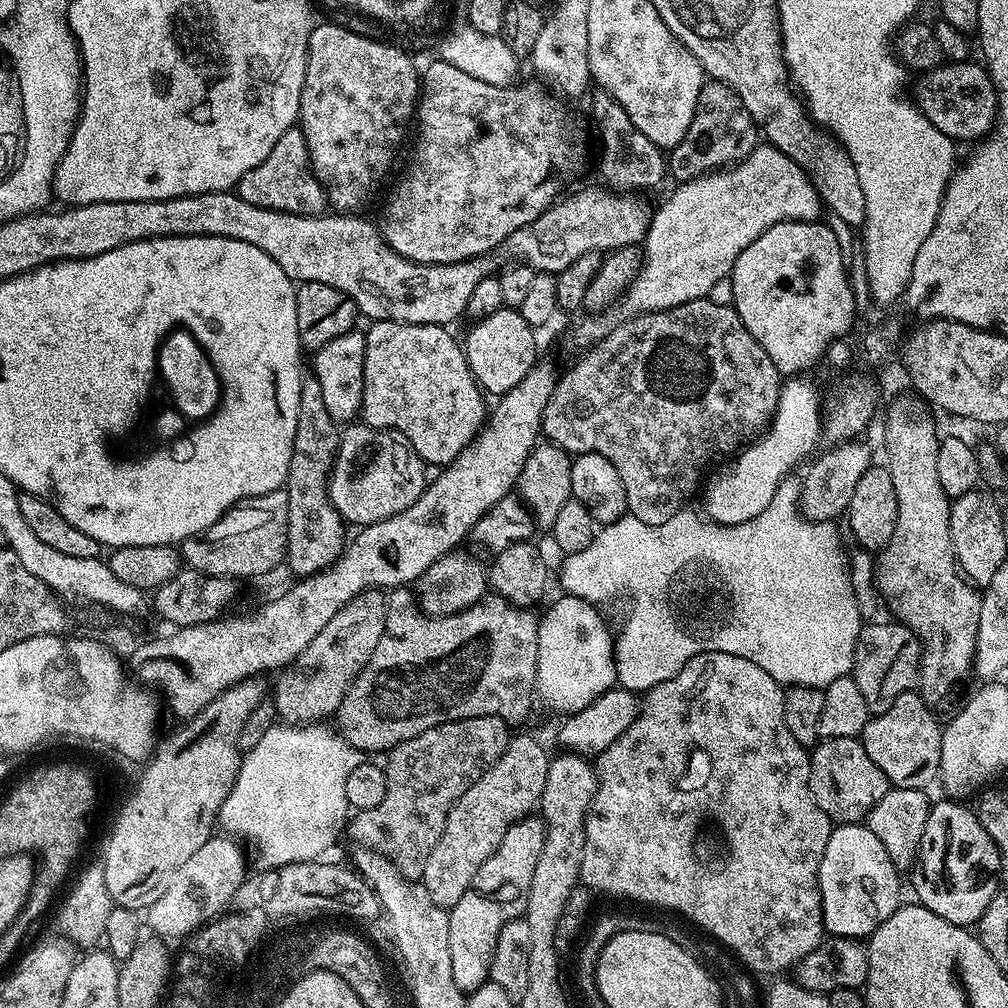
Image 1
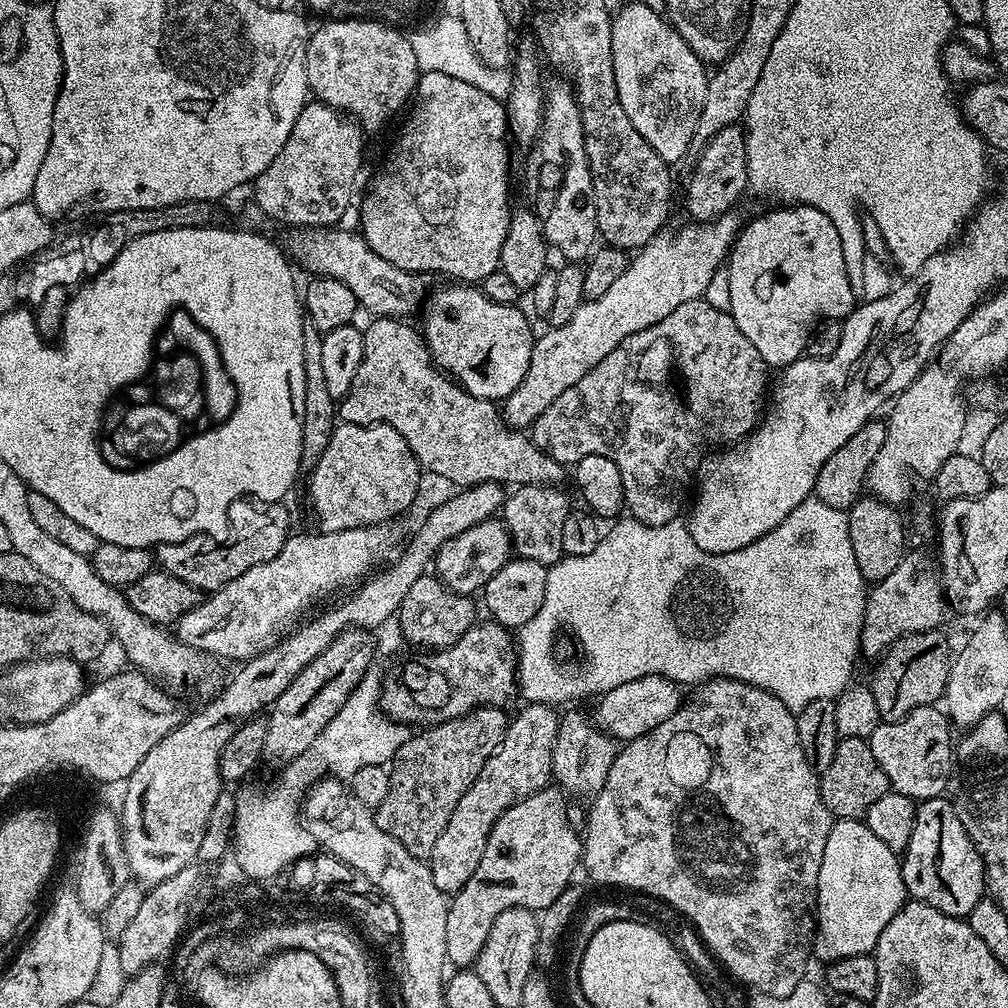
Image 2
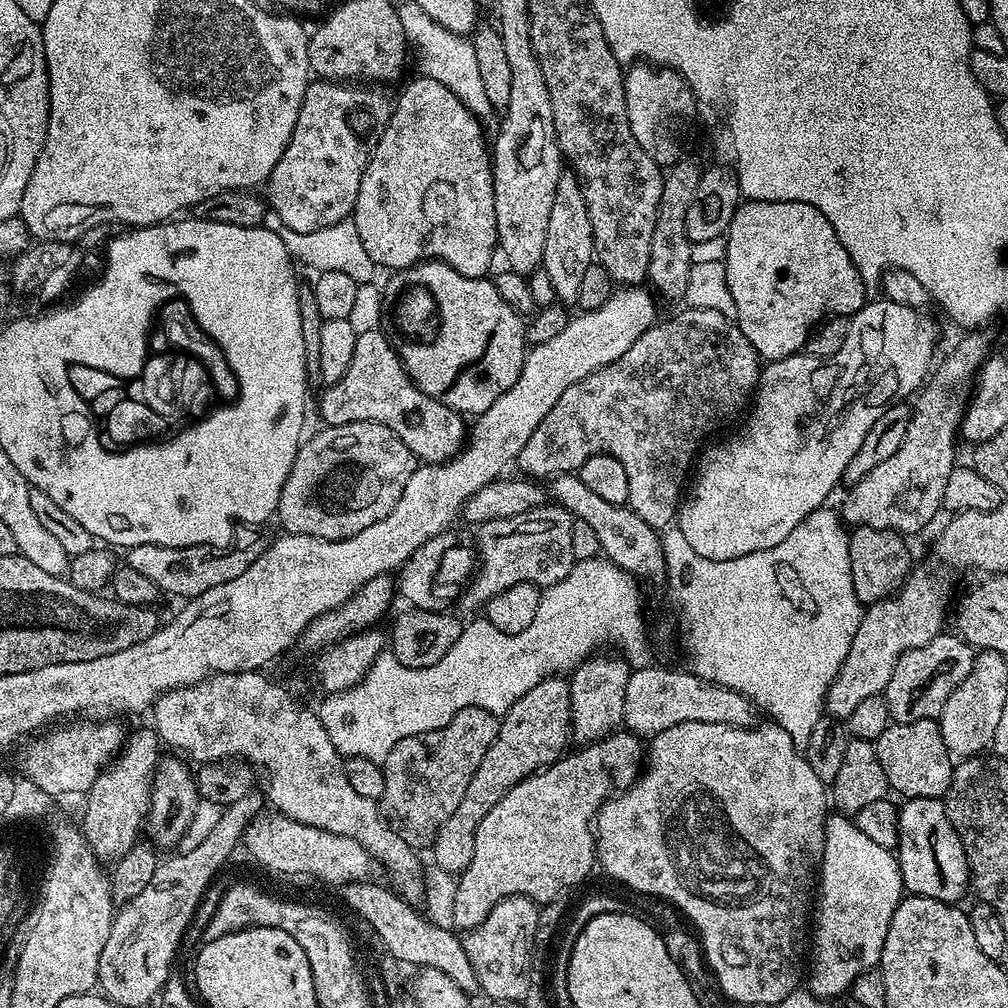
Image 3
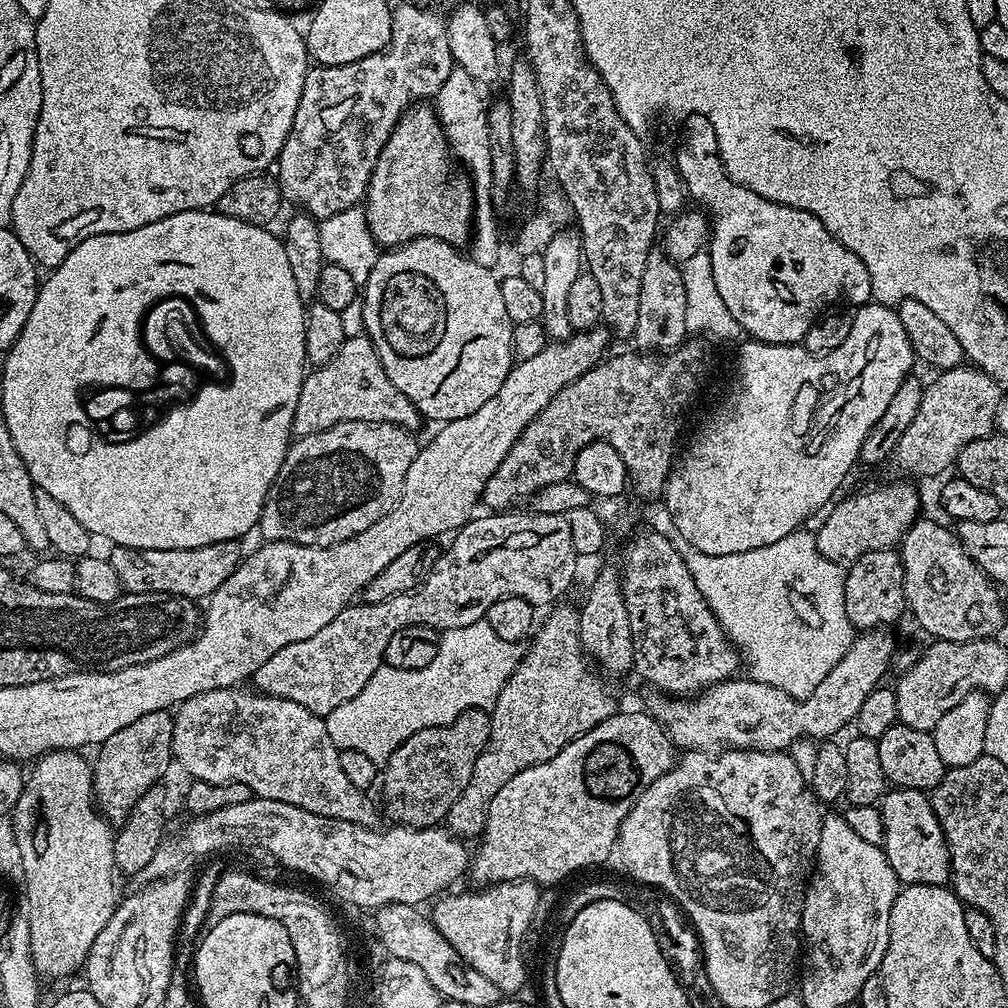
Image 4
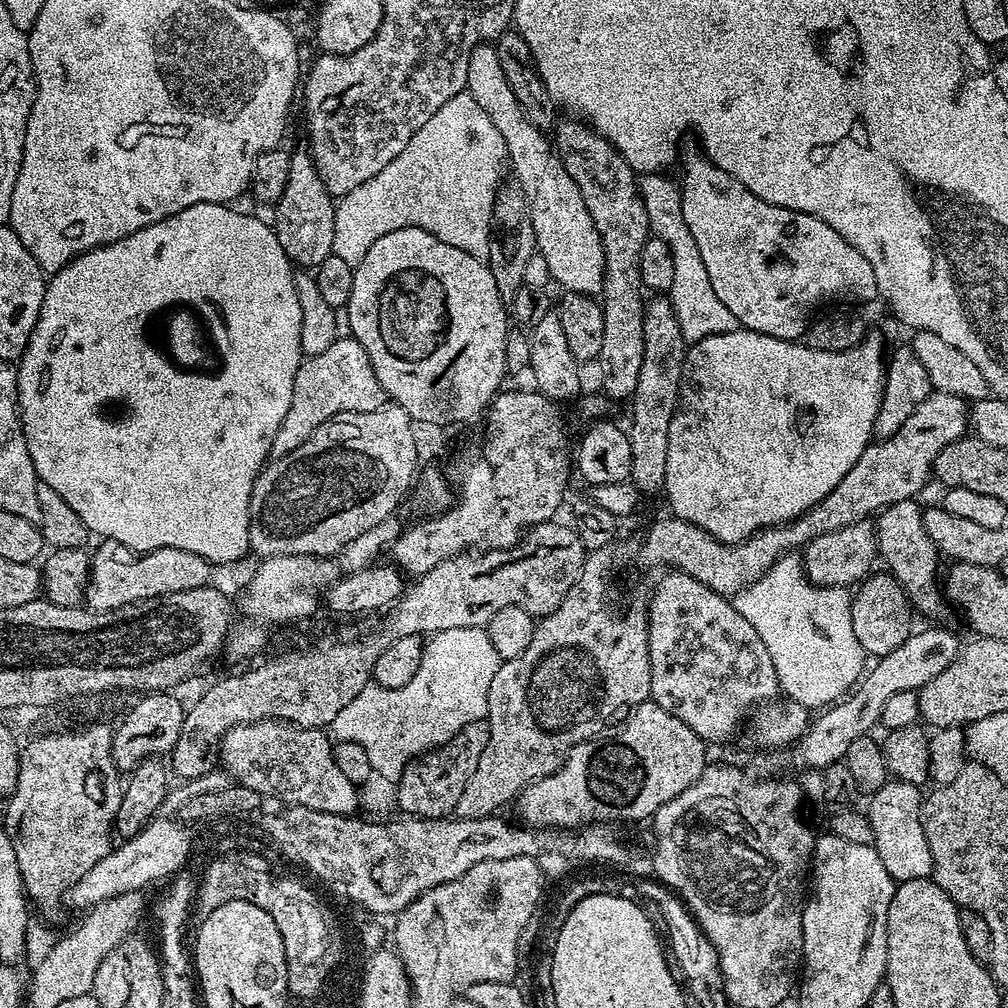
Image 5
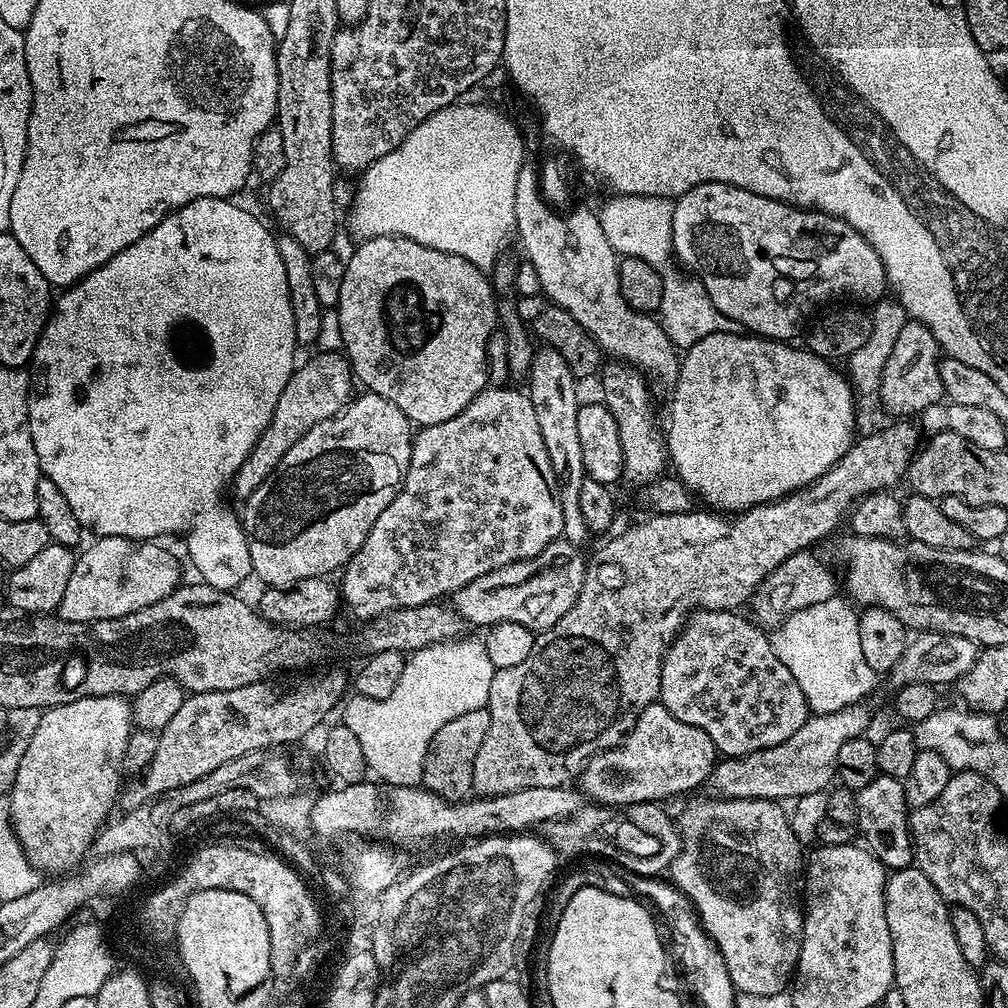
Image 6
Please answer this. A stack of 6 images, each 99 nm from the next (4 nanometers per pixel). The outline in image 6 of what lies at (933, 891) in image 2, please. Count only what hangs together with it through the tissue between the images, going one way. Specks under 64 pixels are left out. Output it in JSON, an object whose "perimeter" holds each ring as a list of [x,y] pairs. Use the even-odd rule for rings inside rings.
{"perimeter":[[[877,774],[870,786],[862,786],[856,792],[858,818],[855,827],[864,835],[863,843],[885,869],[907,868],[913,863],[912,831],[908,828],[910,807],[904,793],[903,780]]]}

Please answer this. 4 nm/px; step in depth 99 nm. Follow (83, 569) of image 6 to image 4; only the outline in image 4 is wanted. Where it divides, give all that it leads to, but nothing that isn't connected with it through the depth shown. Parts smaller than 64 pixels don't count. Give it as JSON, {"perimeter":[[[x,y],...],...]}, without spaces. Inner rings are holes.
{"perimeter":[[[234,540],[197,548],[121,548],[113,547],[110,559],[125,593],[157,592],[184,596],[188,600],[203,601],[212,595],[242,559],[241,545]]]}

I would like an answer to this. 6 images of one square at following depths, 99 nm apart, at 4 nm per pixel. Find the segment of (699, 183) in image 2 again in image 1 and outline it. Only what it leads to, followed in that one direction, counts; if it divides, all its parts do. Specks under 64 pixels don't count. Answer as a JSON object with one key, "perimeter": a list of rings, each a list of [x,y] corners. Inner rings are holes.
{"perimeter":[[[707,81],[699,94],[694,118],[682,142],[669,151],[669,175],[673,175],[677,183],[684,183],[705,172],[731,167],[748,157],[759,140],[758,129],[739,96],[721,82]]]}

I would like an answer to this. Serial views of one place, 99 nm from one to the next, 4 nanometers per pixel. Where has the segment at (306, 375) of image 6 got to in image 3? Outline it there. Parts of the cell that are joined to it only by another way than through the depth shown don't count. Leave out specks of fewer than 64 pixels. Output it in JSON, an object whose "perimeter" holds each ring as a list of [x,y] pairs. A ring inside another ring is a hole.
{"perimeter":[[[379,327],[359,333],[354,342],[354,358],[338,382],[327,385],[320,396],[320,416],[328,426],[350,422],[374,422],[394,430],[402,442],[425,464],[443,464],[466,444],[466,423],[461,413],[430,398],[408,376],[392,341]]]}

